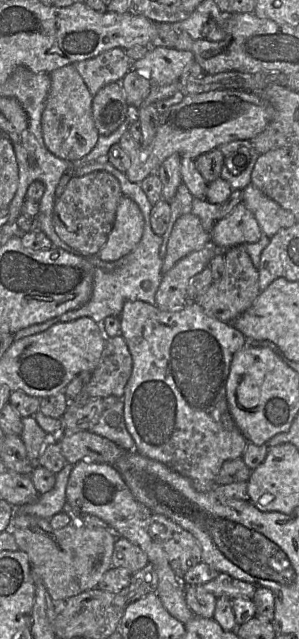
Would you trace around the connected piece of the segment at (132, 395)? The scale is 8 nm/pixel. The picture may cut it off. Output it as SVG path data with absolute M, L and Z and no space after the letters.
M127 301L119 321L120 335L132 356L132 372L122 400L125 425L135 442L135 451L187 477L197 491L213 490L222 464L242 457L248 444L230 414L226 399L230 365L234 355L245 346L246 337L231 323L207 315L195 302L176 311L162 311L147 302Z

